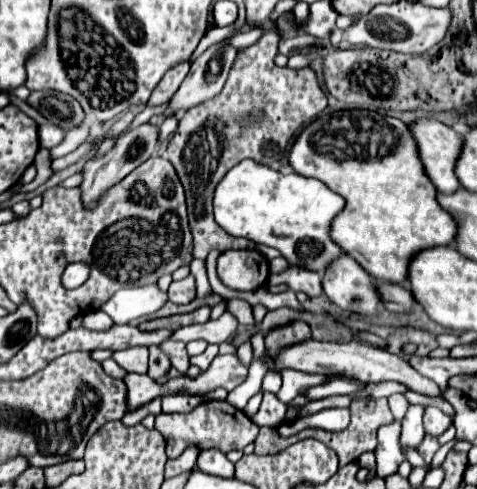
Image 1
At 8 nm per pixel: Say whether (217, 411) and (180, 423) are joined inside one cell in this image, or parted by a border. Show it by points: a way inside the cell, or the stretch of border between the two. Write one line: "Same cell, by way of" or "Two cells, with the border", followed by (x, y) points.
Same cell, by way of (196, 439)

